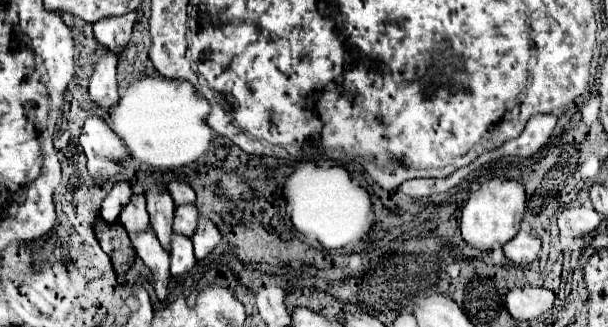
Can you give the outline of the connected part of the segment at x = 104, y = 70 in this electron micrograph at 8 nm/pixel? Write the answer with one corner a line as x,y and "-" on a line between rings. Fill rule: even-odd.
106,50
106,54
98,60
94,74
90,78
90,98
102,108
110,108
118,102
116,62
118,62
118,54

